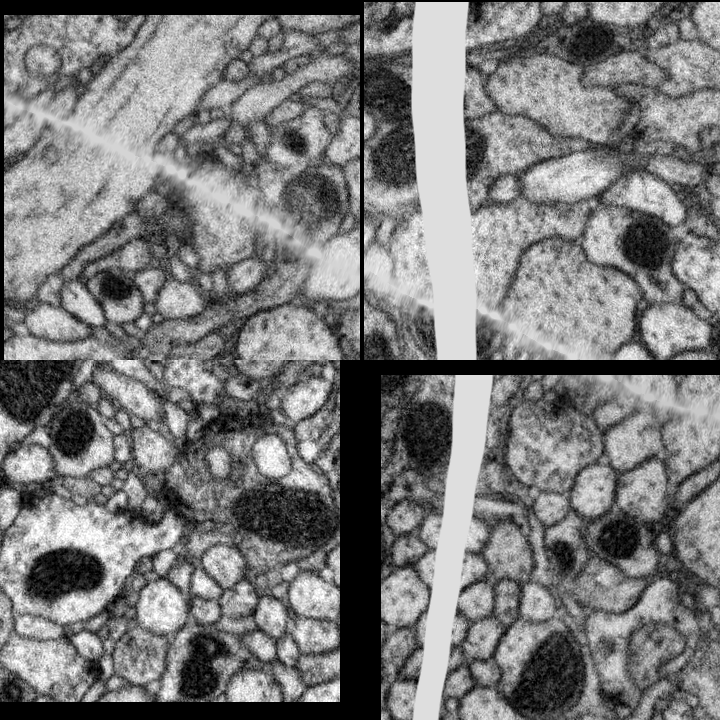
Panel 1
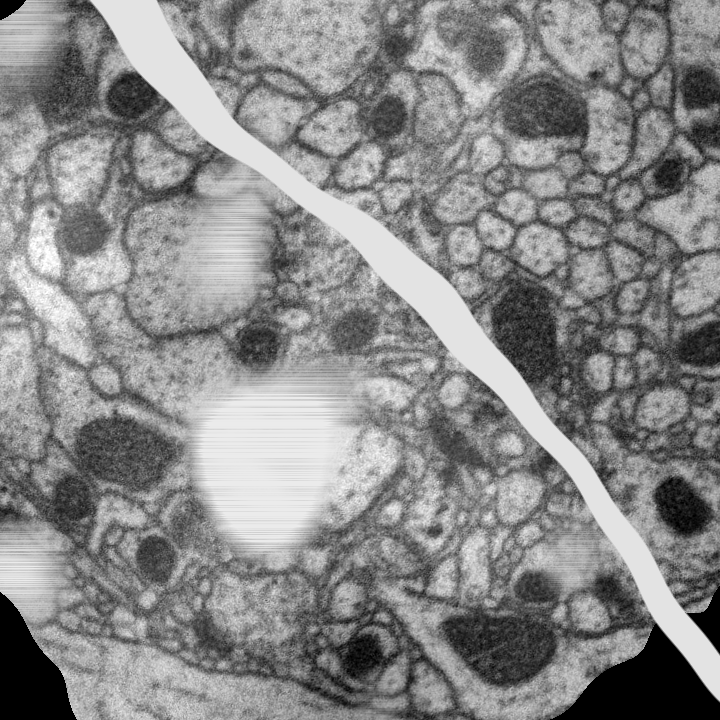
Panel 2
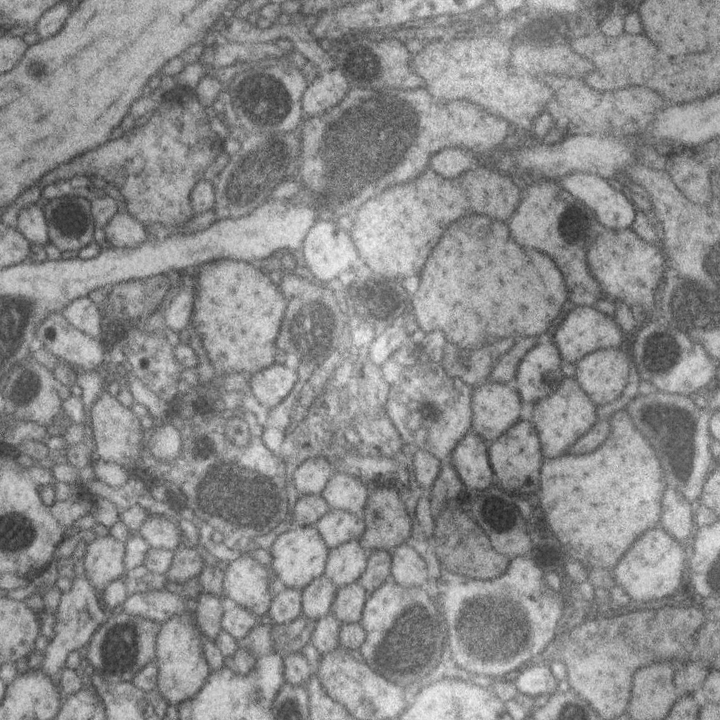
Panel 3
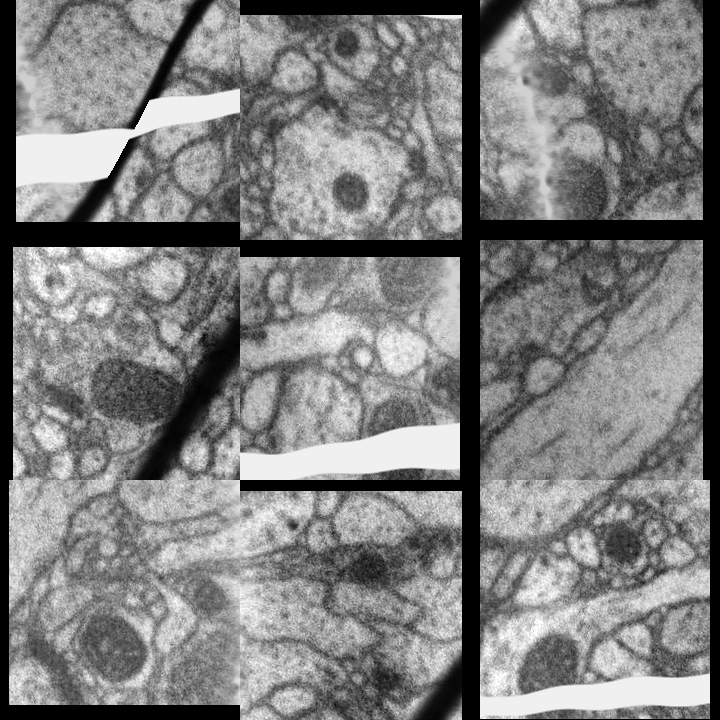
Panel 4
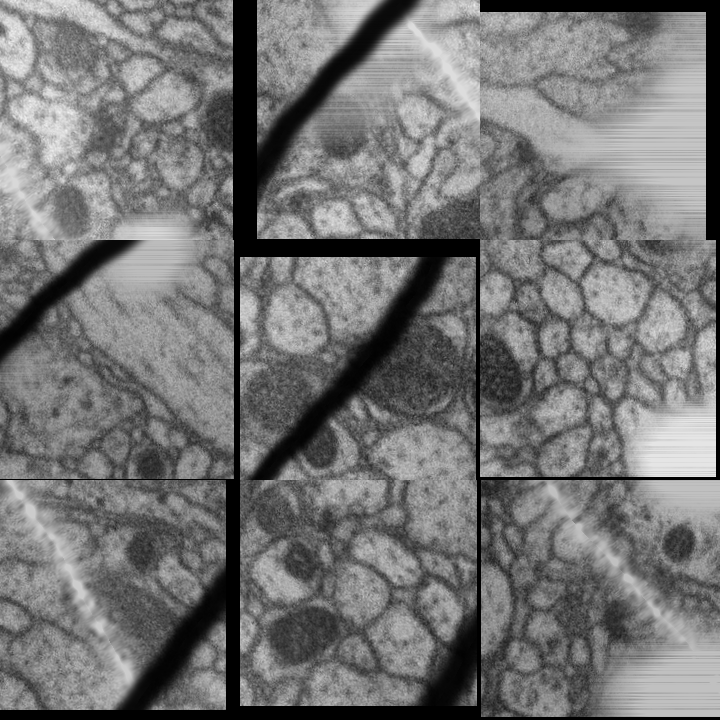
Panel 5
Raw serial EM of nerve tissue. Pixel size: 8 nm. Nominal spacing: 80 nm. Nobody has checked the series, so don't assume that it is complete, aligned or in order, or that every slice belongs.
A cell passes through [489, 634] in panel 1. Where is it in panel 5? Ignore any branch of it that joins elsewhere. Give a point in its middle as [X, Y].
[554, 336]

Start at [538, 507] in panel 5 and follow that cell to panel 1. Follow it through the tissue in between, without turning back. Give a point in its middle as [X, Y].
[224, 565]

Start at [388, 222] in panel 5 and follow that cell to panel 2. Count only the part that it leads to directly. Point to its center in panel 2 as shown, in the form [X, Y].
[466, 282]

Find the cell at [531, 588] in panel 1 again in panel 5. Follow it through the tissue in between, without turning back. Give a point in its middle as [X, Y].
[492, 298]

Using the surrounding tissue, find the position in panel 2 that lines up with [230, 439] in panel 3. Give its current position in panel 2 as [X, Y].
[459, 393]

